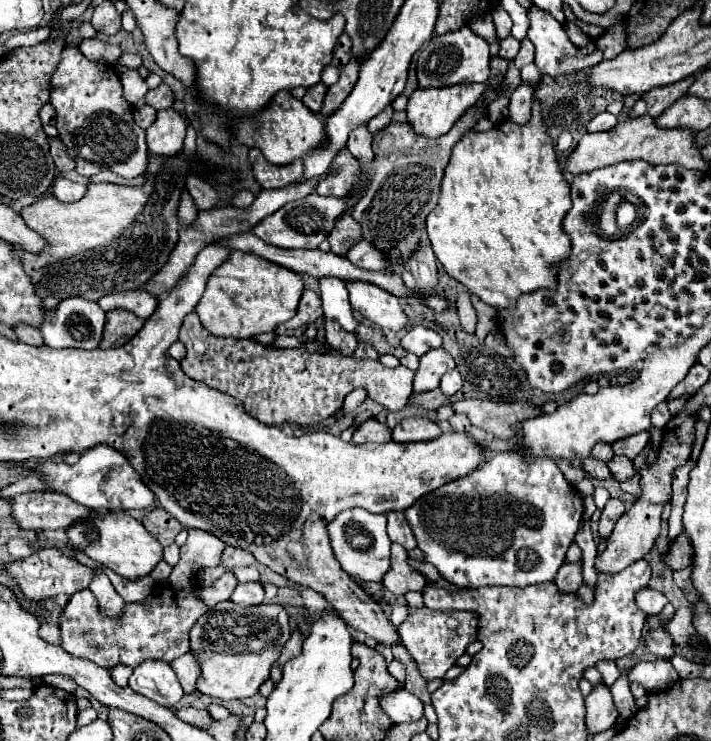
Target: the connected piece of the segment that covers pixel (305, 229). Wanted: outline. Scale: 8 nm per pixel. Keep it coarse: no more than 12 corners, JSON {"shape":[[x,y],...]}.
{"shape":[[309,194],[253,228],[277,248],[317,248],[355,200]]}

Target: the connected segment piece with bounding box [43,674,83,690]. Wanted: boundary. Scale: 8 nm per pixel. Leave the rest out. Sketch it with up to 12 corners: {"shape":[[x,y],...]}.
{"shape":[[49,674],[43,682],[63,690],[83,690],[73,678]]}

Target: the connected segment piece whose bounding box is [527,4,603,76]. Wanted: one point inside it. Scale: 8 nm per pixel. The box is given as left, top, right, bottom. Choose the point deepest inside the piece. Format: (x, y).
(554, 53)

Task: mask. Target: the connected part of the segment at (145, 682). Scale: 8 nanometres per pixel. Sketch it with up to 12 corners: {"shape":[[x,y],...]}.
{"shape":[[141,662],[129,688],[165,708],[183,698],[167,662]]}

